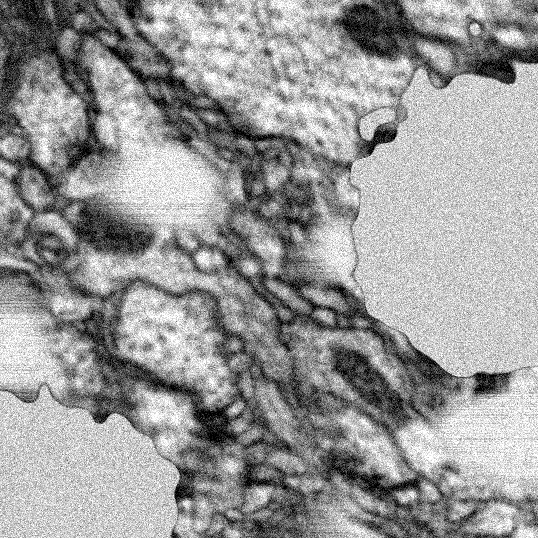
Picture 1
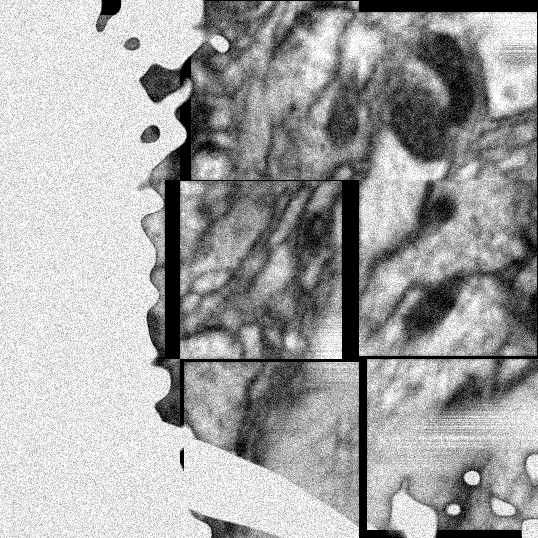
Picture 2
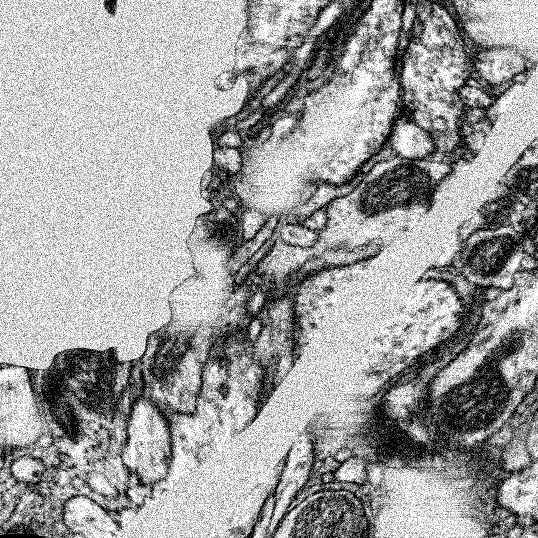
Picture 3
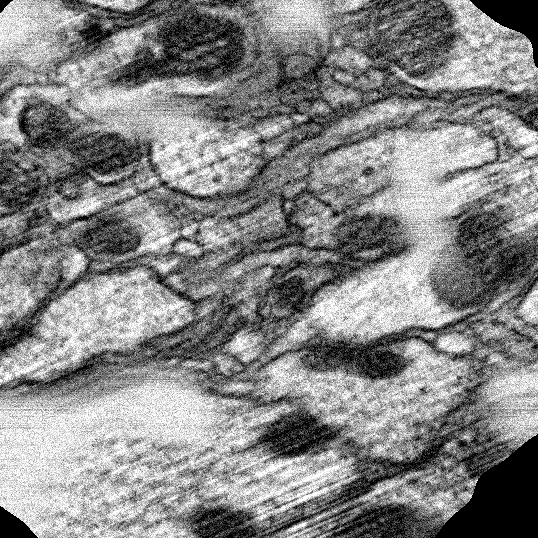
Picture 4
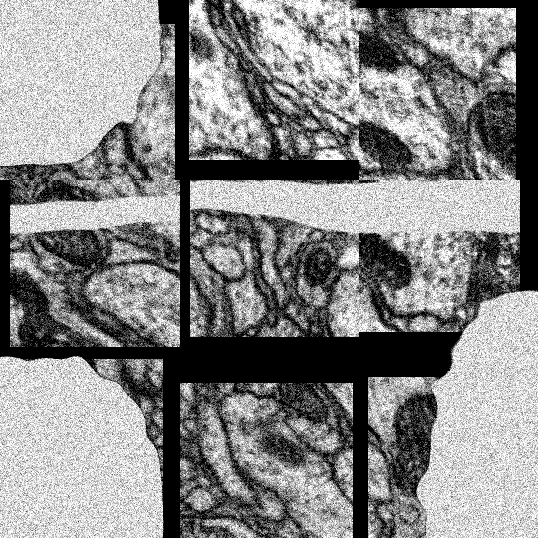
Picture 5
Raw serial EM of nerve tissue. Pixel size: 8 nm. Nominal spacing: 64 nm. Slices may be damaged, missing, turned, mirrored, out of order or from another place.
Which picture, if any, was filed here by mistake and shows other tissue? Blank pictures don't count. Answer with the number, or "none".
none

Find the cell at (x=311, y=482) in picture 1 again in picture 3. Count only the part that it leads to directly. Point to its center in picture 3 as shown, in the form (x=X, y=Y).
(x=328, y=466)

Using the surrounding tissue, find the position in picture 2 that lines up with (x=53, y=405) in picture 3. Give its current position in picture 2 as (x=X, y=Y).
(x=463, y=70)

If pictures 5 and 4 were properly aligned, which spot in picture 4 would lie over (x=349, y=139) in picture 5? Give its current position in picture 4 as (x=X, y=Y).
(x=246, y=381)

